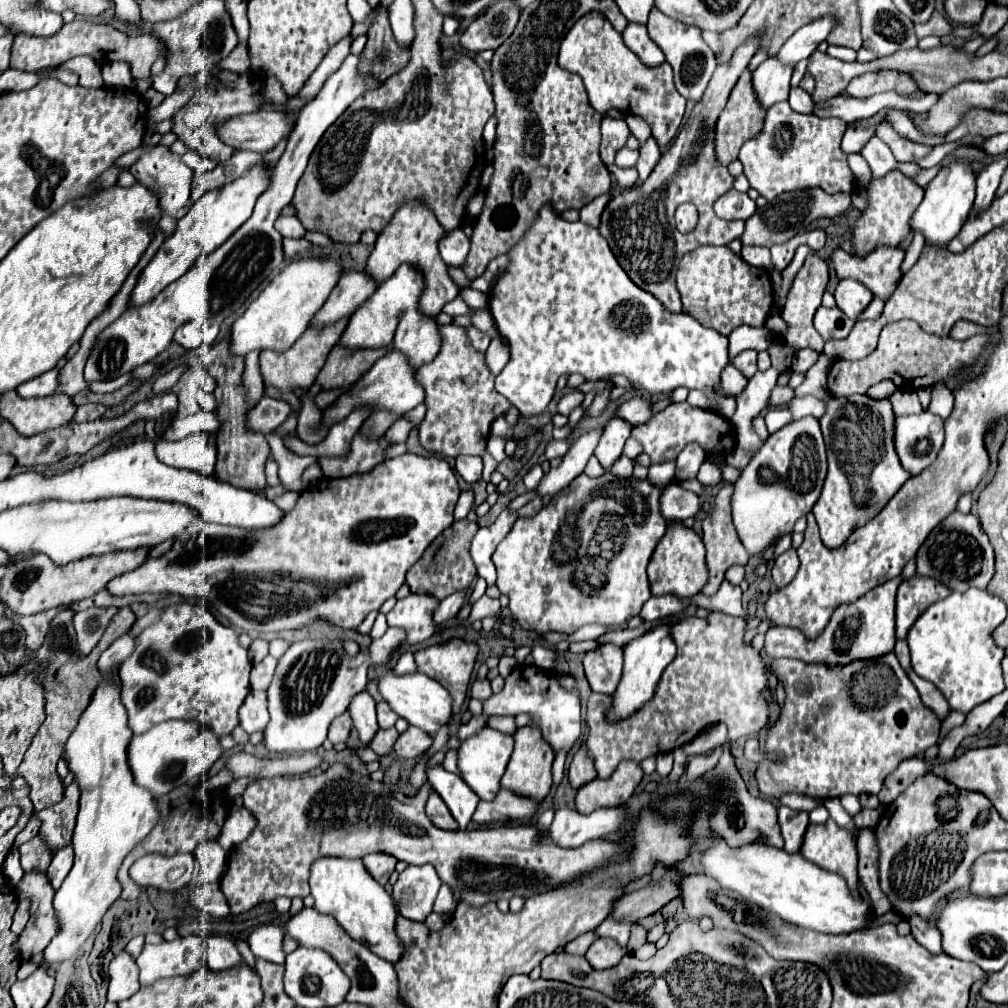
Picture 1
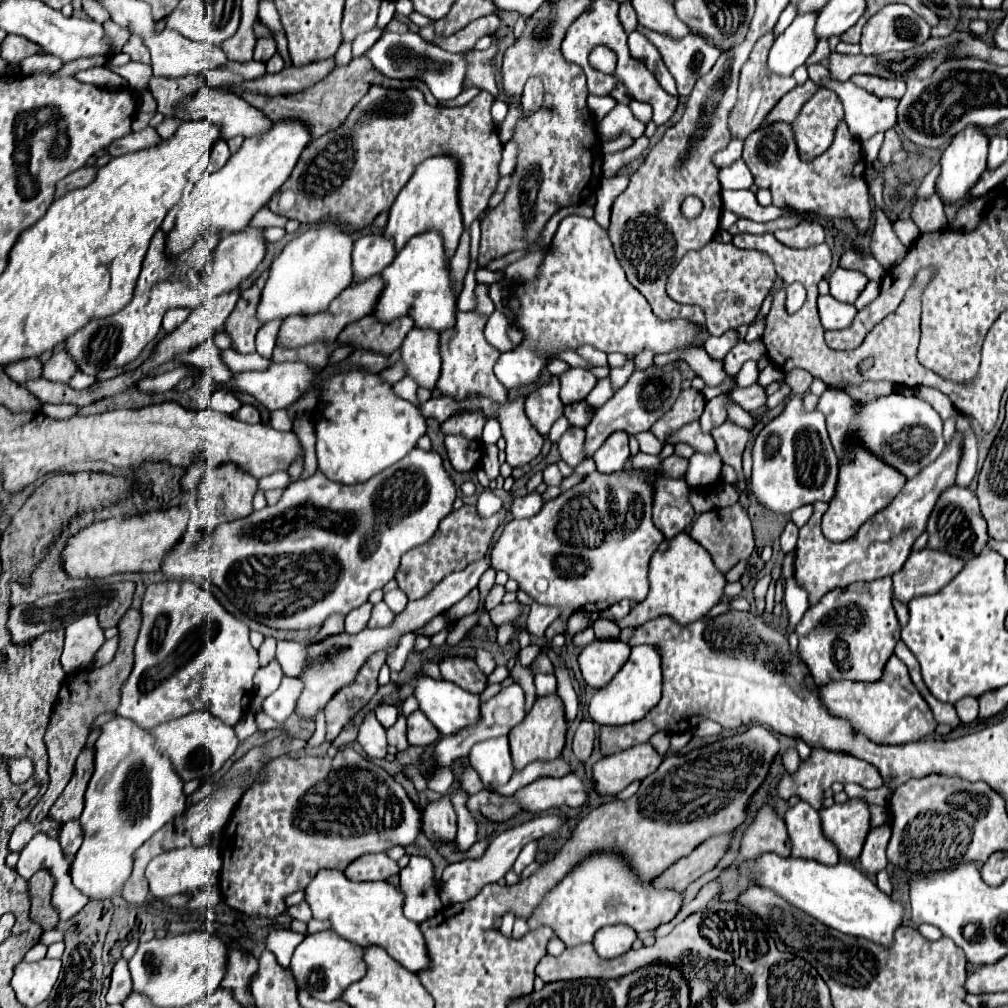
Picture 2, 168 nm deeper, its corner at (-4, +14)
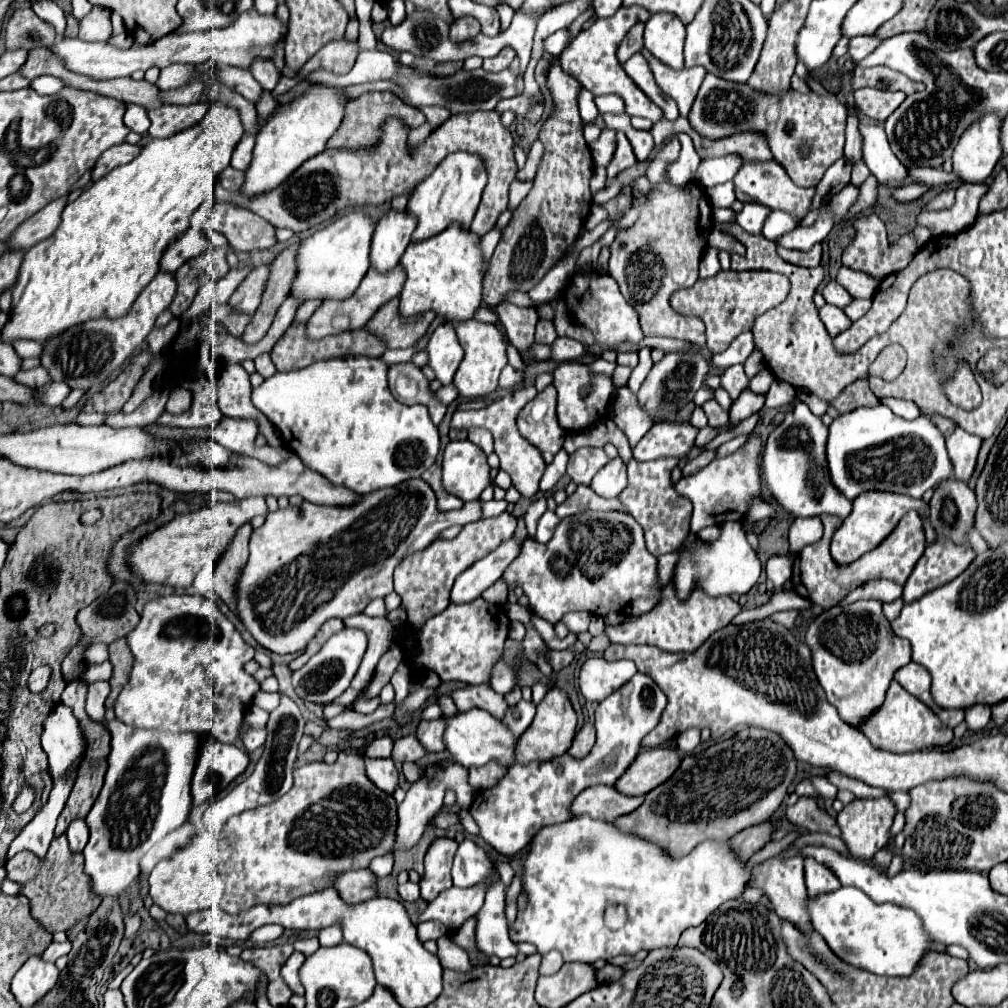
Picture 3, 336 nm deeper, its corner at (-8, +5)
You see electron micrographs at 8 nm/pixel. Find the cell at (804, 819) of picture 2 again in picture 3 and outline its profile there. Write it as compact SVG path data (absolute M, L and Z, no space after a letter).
M814 857L804 859L804 875L806 875L806 887L810 893L826 893L840 887L838 877L832 873L830 867L818 863Z

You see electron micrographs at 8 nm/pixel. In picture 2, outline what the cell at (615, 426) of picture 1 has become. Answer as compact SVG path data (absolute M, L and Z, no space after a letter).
M614 432L604 446L592 456L596 462L596 470L602 474L614 474L624 468L624 462L628 460L628 436L626 432Z

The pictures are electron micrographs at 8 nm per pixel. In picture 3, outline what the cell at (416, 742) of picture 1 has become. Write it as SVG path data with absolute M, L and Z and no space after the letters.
M436 719L436 721L420 721L420 725L416 729L416 737L418 737L418 741L422 743L422 747L426 751L444 751L442 733L444 733L442 719Z

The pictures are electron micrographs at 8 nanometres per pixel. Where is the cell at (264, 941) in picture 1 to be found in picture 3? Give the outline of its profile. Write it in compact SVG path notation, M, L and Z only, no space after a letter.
M294 951L290 957L288 957L288 961L282 965L282 977L284 977L284 981L288 983L288 987L292 989L292 993L294 995L304 996L305 989L302 987L302 983L300 983L300 979L298 979L298 969L300 969L300 965L304 963L304 955L300 953L300 951Z

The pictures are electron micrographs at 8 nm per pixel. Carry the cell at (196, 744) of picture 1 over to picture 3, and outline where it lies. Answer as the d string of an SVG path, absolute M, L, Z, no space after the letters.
M204 737L192 777L194 805L204 803L212 795L220 793L232 779L236 779L248 767L248 753L236 745Z

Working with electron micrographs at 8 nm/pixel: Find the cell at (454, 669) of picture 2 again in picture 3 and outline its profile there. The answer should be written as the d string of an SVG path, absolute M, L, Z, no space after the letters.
M482 683L482 685L466 685L462 689L454 689L452 691L452 699L454 699L458 711L480 707L480 709L486 709L496 719L502 719L504 713L506 713L506 709L508 709L504 697L498 695L486 683Z

